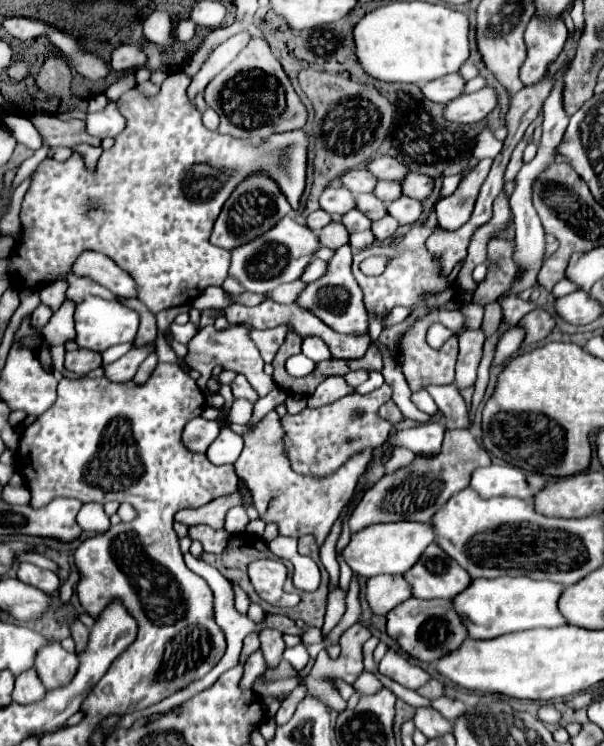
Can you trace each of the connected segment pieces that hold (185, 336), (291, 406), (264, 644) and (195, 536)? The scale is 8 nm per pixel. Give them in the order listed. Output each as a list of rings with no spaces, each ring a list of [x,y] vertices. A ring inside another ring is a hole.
[[[171,323],[171,333],[173,333],[173,339],[175,341],[181,341],[181,343],[189,343],[193,339],[193,335],[197,333],[195,325],[193,323],[185,323],[185,325],[177,325],[177,323]]]
[[[287,395],[287,411],[291,415],[303,411],[305,407],[307,407],[307,397],[303,397],[303,395]]]
[[[261,629],[259,639],[261,639],[261,651],[265,655],[267,667],[269,669],[275,669],[281,663],[283,651],[285,651],[283,633],[281,631],[275,631],[275,629]]]
[[[195,525],[195,527],[189,527],[189,539],[191,541],[201,541],[201,545],[207,553],[217,555],[227,547],[231,535],[223,529],[219,529],[219,531],[211,529],[209,525]]]

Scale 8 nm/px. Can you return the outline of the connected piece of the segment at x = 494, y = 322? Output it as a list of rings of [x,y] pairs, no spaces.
[[[497,301],[485,305],[485,319],[483,319],[481,329],[485,331],[487,337],[493,335],[493,331],[497,331],[497,327],[501,323],[501,315],[503,315],[503,311],[501,311],[501,305]]]

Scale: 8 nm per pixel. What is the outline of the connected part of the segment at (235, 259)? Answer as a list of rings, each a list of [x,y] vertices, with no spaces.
[[[287,215],[271,231],[267,231],[267,235],[261,235],[261,239],[247,243],[247,247],[233,251],[229,275],[235,277],[251,293],[267,293],[281,283],[297,281],[305,267],[311,263],[317,249],[321,249],[319,237],[307,225],[297,223]]]

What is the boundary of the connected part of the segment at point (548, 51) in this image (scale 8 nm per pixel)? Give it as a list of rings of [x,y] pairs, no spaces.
[[[533,15],[525,29],[527,59],[521,67],[521,81],[537,83],[543,77],[543,67],[559,55],[567,39],[567,27],[559,17]]]

